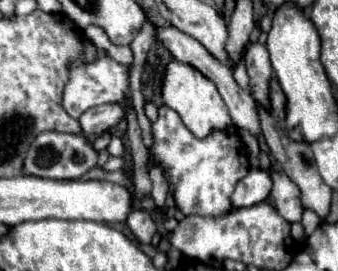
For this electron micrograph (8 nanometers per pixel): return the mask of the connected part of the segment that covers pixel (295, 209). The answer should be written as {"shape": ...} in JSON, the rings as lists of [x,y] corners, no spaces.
{"shape":[[[268,170],[268,174],[272,176],[272,200],[276,204],[276,210],[280,212],[280,216],[286,220],[286,222],[300,222],[302,218],[302,202],[300,202],[300,192],[298,192],[298,186],[284,174],[284,172],[272,172]]]}

